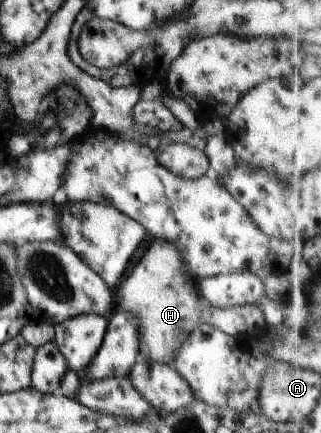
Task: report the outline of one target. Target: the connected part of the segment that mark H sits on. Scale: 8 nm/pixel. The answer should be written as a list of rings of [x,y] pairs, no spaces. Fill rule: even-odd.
[[[163,240],[153,242],[153,246],[145,252],[141,262],[133,268],[133,272],[125,278],[125,282],[121,282],[117,292],[119,308],[121,308],[121,296],[123,296],[123,310],[127,308],[129,312],[135,312],[135,316],[141,322],[141,338],[139,338],[141,362],[149,360],[173,366],[175,352],[199,324],[209,324],[225,332],[227,336],[255,334],[259,328],[267,327],[259,305],[220,309],[211,306],[202,298],[199,300],[193,284],[185,276],[179,252],[173,248],[173,244],[165,244]]]

